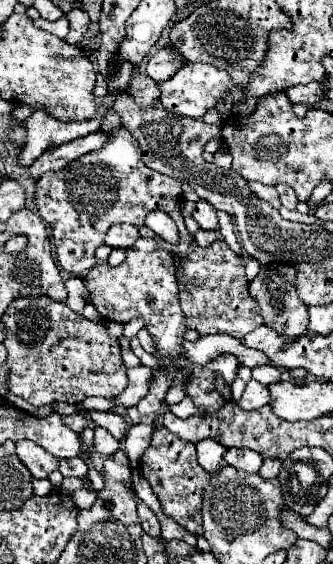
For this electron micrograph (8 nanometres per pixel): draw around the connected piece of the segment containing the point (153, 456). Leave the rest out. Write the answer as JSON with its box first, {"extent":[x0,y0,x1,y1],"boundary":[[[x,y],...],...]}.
{"extent":[139,425,211,535],"boundary":[[[155,425],[153,441],[149,449],[143,453],[139,461],[139,469],[147,483],[151,485],[153,493],[157,495],[161,509],[167,517],[175,519],[183,529],[193,535],[201,535],[201,493],[211,475],[197,463],[195,445],[175,437],[165,425]]]}

